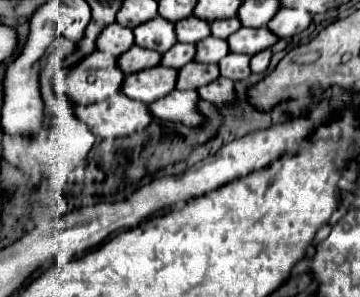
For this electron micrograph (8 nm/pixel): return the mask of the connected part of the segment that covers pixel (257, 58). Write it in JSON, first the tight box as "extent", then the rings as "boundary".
{"extent":[250,49,272,73],"boundary":[[[270,49],[256,53],[256,55],[252,57],[252,61],[250,61],[250,69],[252,69],[252,73],[264,73],[264,71],[268,69],[270,57],[272,57],[272,51],[270,51]]]}

